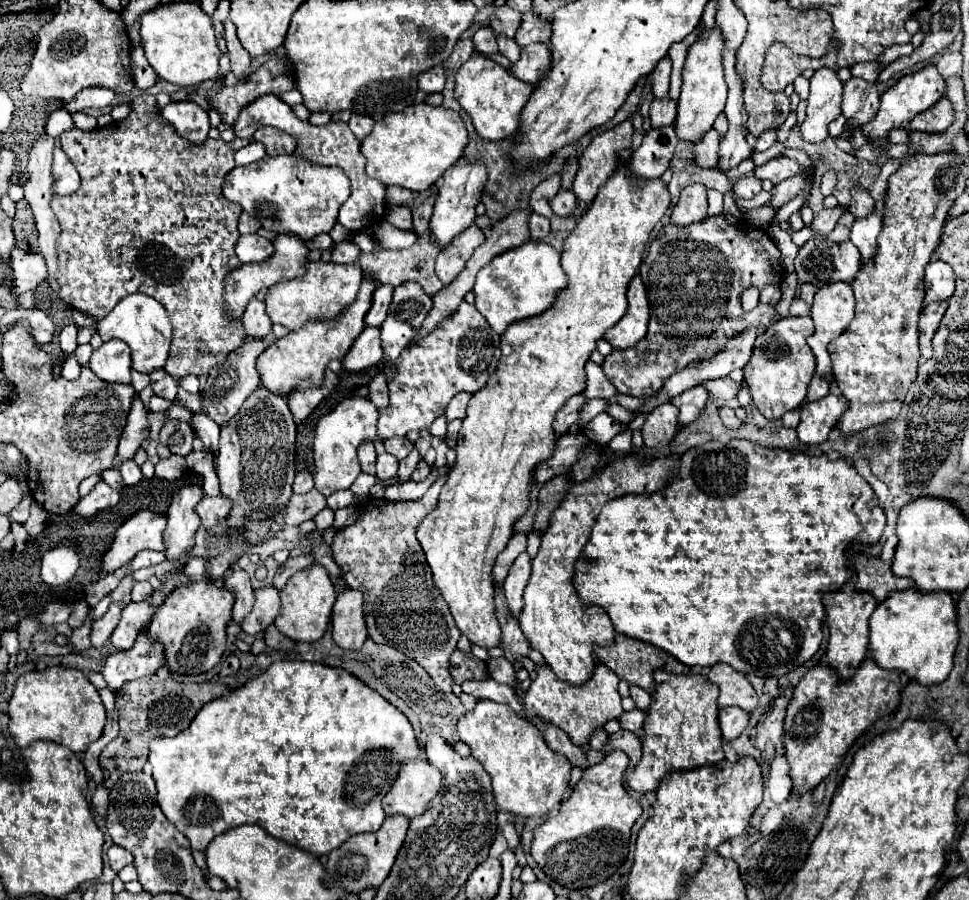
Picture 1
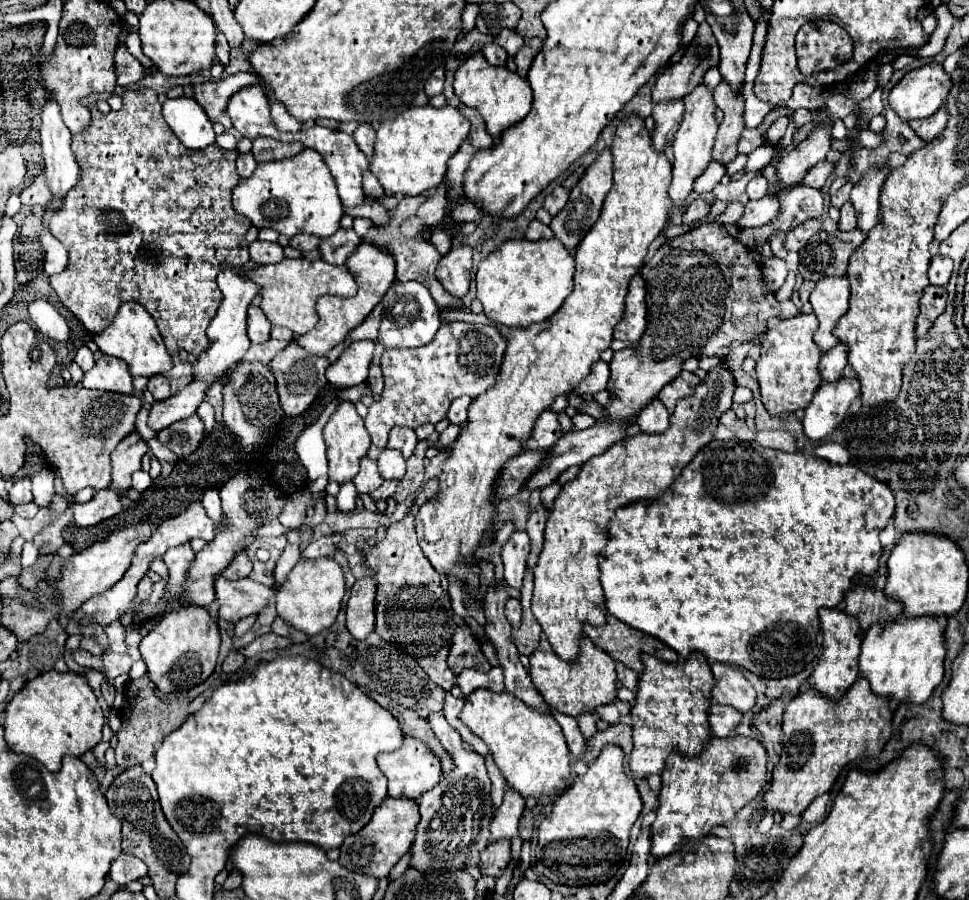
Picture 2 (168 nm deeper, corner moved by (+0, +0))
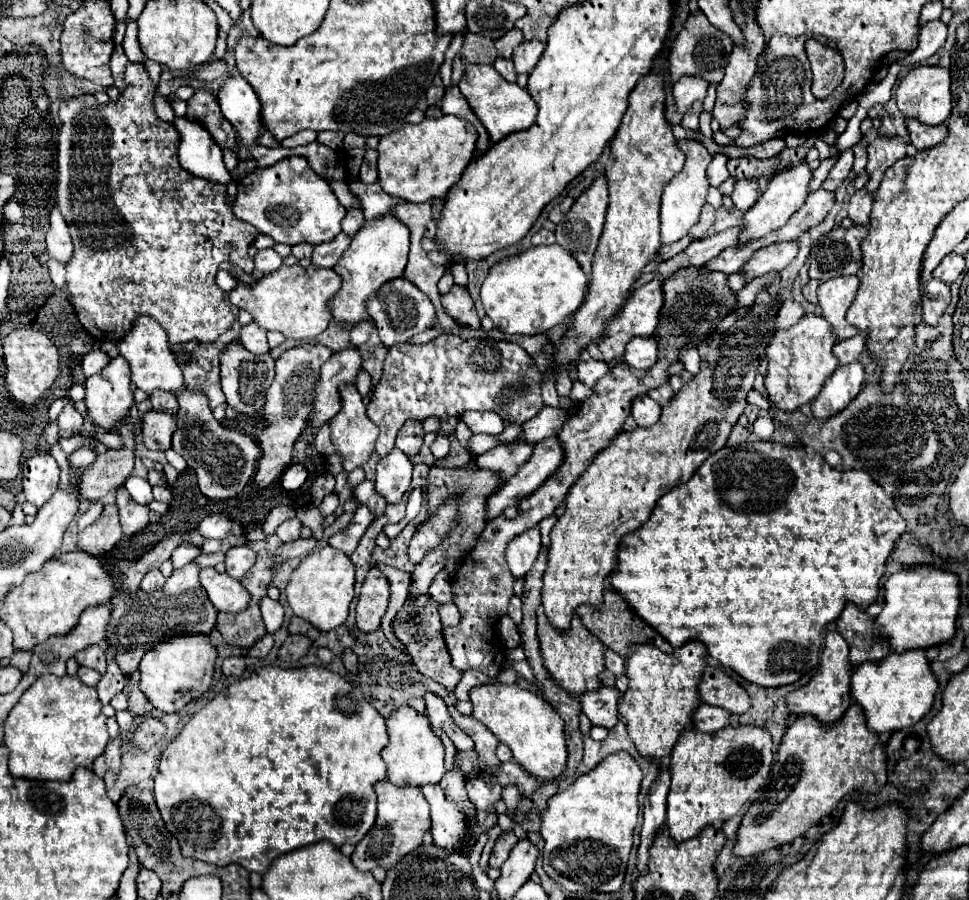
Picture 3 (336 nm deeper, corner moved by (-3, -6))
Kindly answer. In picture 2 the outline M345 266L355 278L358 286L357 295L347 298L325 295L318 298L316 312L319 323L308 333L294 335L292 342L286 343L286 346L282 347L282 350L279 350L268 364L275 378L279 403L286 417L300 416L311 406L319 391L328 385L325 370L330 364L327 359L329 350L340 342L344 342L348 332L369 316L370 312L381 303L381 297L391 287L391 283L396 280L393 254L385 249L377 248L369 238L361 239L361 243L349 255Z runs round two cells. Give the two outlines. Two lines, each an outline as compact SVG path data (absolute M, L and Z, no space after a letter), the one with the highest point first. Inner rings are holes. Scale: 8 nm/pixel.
M369 238L361 239L361 243L349 255L345 266L355 278L355 283L358 286L357 295L347 298L325 295L317 299L316 312L319 323L308 333L300 336L294 335L292 339L309 354L327 355L331 348L339 345L340 342L344 342L348 332L369 316L370 312L381 303L381 297L391 287L391 283L396 280L396 265L393 254L390 254L385 249L377 248Z
M295 341L286 343L286 346L282 347L282 350L279 350L274 358L270 359L268 366L275 378L279 403L286 417L300 416L311 406L319 391L328 385L325 370L328 369L329 364L327 355L309 354Z

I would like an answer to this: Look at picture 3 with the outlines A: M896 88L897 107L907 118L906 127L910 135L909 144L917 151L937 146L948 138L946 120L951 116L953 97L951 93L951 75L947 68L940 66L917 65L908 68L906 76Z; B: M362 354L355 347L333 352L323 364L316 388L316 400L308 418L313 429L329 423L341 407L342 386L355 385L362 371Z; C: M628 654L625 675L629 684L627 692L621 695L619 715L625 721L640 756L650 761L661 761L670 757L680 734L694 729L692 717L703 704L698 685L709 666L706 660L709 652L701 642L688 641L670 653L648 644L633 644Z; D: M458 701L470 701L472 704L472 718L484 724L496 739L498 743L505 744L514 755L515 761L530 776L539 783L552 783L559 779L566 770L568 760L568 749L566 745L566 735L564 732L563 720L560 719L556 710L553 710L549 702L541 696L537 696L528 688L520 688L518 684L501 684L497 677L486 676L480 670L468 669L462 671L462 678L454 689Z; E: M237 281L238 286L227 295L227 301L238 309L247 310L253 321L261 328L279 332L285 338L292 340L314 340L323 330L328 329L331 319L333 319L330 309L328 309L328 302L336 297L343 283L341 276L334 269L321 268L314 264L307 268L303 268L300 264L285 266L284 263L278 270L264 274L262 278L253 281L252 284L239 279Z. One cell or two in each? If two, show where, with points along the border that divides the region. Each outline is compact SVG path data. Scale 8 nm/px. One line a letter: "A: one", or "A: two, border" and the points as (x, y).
A: two, border (907, 119), (917, 119), (928, 125), (944, 123)
B: one
C: one
D: two, border (499, 683), (477, 685), (468, 693), (469, 700)
E: one

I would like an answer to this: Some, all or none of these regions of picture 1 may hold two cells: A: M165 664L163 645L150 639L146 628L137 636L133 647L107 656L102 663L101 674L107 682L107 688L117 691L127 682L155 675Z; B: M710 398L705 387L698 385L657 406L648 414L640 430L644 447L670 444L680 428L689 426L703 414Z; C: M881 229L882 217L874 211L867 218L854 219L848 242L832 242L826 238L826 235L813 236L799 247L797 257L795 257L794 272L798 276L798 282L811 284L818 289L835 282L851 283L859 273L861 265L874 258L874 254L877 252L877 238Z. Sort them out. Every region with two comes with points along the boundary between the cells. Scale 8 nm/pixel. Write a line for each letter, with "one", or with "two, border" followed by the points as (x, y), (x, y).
A: one
B: two, border (670, 400), (678, 410), (677, 422), (681, 427)
C: two, border (849, 241), (858, 249), (860, 260), (863, 263)

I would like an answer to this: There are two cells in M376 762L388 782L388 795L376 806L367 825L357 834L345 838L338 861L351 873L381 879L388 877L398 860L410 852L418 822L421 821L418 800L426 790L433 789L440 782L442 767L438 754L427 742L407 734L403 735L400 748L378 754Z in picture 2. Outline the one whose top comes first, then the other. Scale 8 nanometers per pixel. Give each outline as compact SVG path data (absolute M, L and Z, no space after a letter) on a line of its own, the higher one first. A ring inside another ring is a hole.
M403 735L400 748L380 753L376 757L377 765L388 782L388 796L392 798L409 798L418 801L426 790L433 789L441 780L442 767L438 754L424 740Z
M386 795L385 801L376 806L368 824L357 834L351 834L345 838L340 847L339 863L351 873L378 879L388 877L398 860L410 852L419 821L421 821L421 813L418 801L410 801L409 798L392 798Z

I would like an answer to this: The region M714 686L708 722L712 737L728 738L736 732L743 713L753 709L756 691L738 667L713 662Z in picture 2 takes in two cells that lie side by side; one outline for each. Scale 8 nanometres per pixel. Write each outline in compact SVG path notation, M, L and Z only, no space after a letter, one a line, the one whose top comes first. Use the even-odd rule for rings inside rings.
M717 661L711 665L711 671L714 676L712 703L731 706L742 713L753 709L756 701L755 688L738 667Z
M712 703L708 711L708 722L712 737L728 738L736 732L742 721L742 712L734 710L731 706Z

